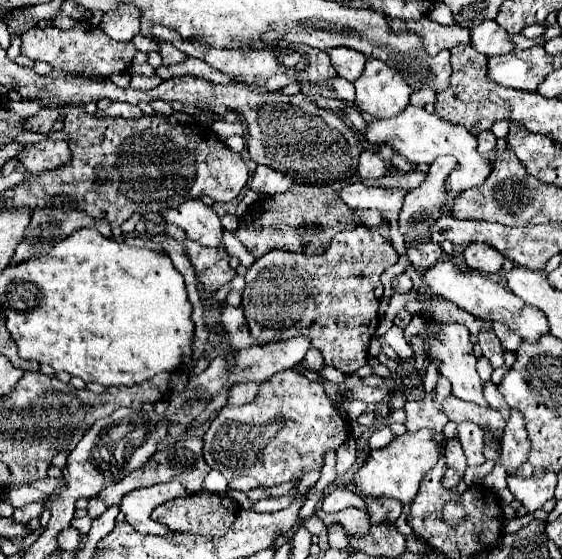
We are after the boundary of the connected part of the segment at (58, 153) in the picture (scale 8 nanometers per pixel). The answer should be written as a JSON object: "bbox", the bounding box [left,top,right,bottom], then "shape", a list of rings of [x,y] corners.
{"bbox":[19,141,71,175],"shape":[[[41,141],[35,145],[27,145],[23,153],[19,153],[19,159],[25,169],[29,169],[35,175],[41,175],[45,171],[53,171],[59,165],[69,163],[71,149],[67,141]]]}

